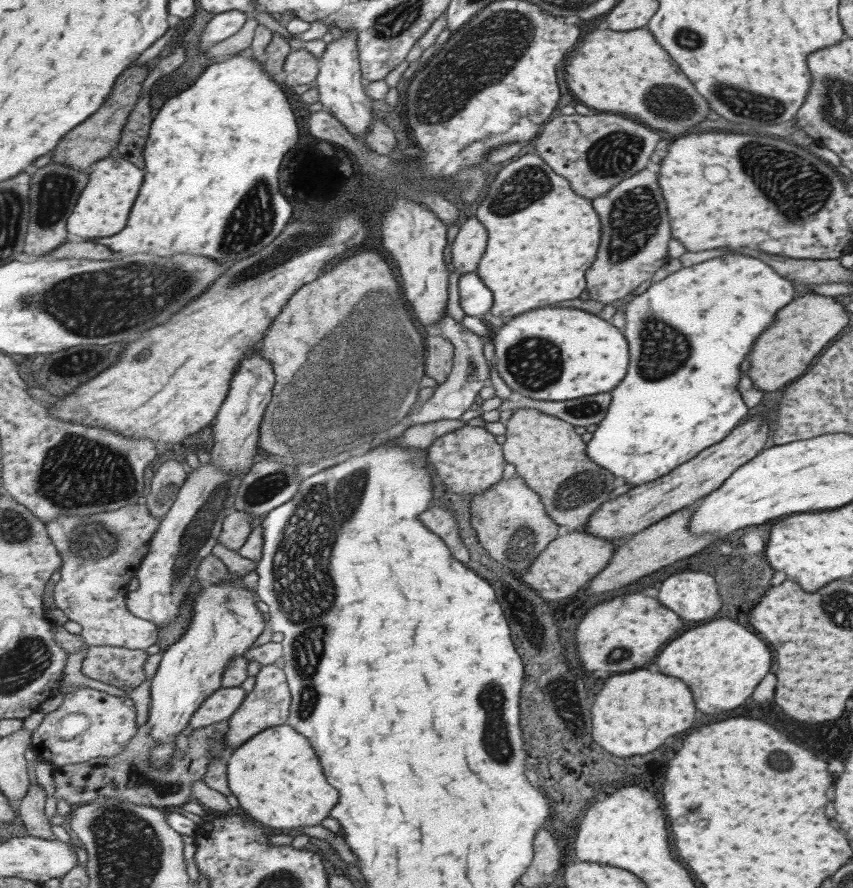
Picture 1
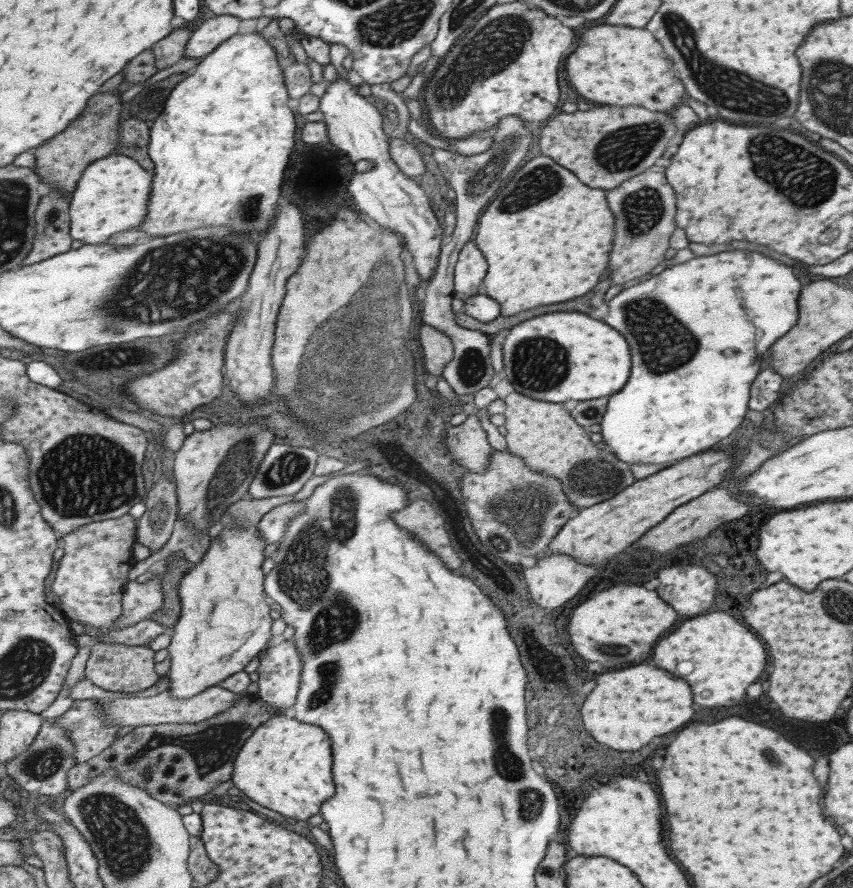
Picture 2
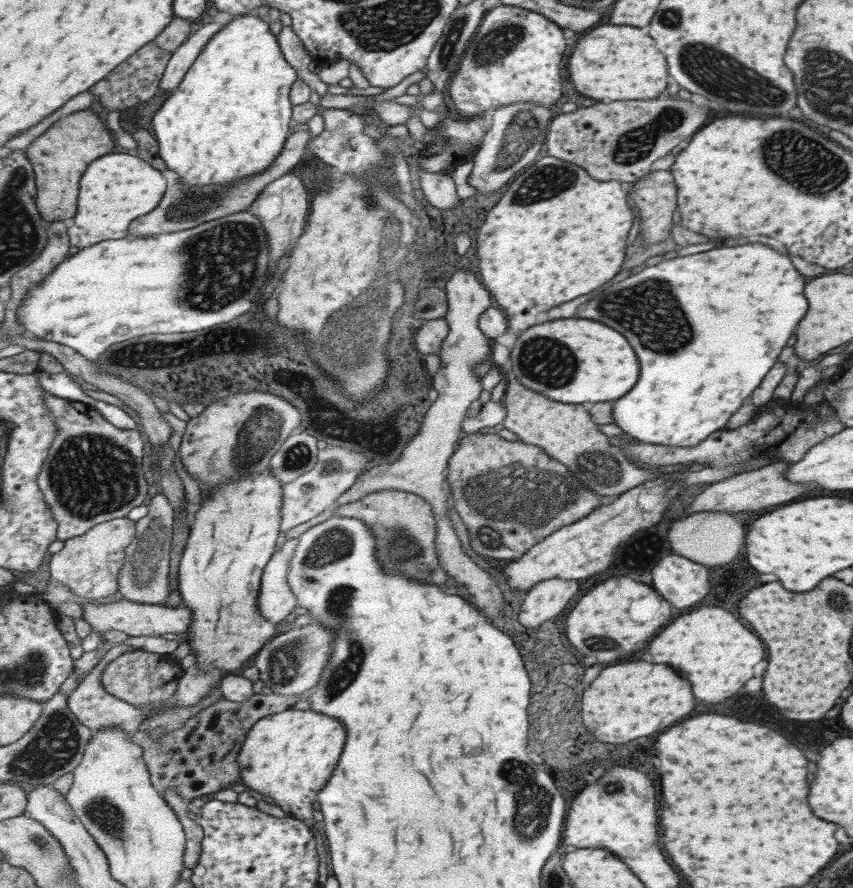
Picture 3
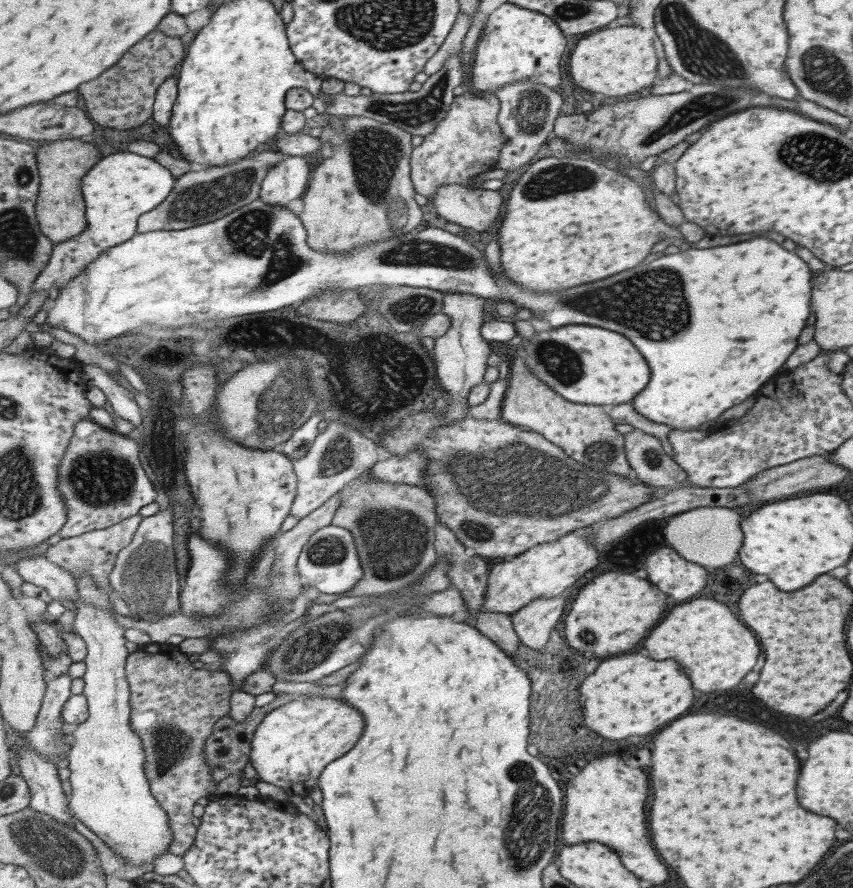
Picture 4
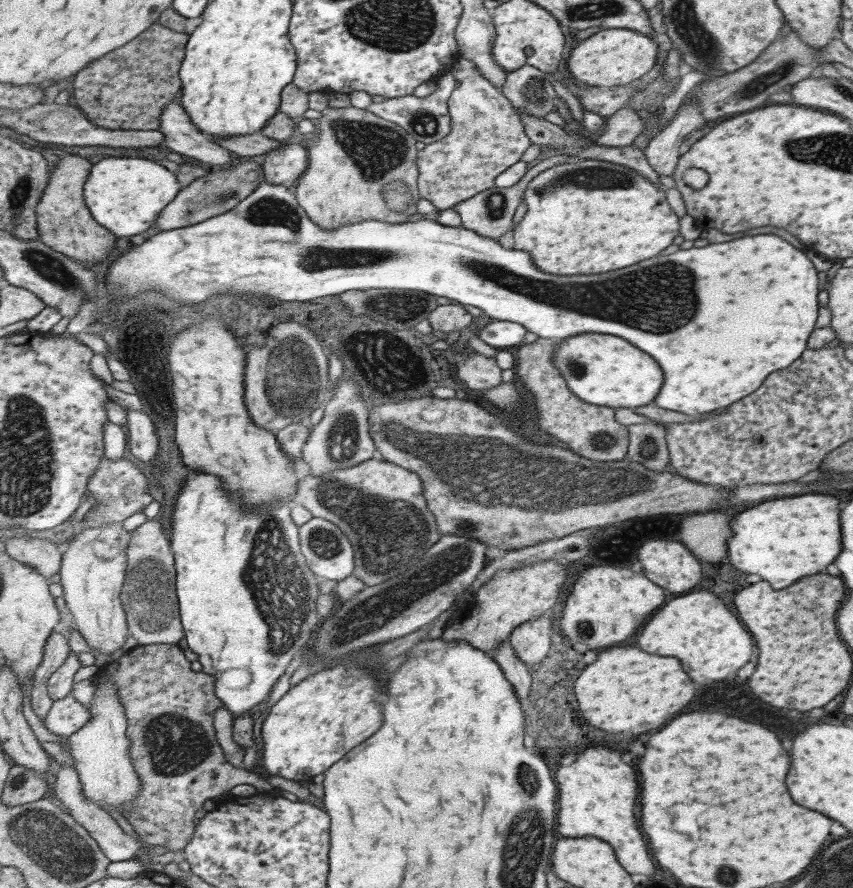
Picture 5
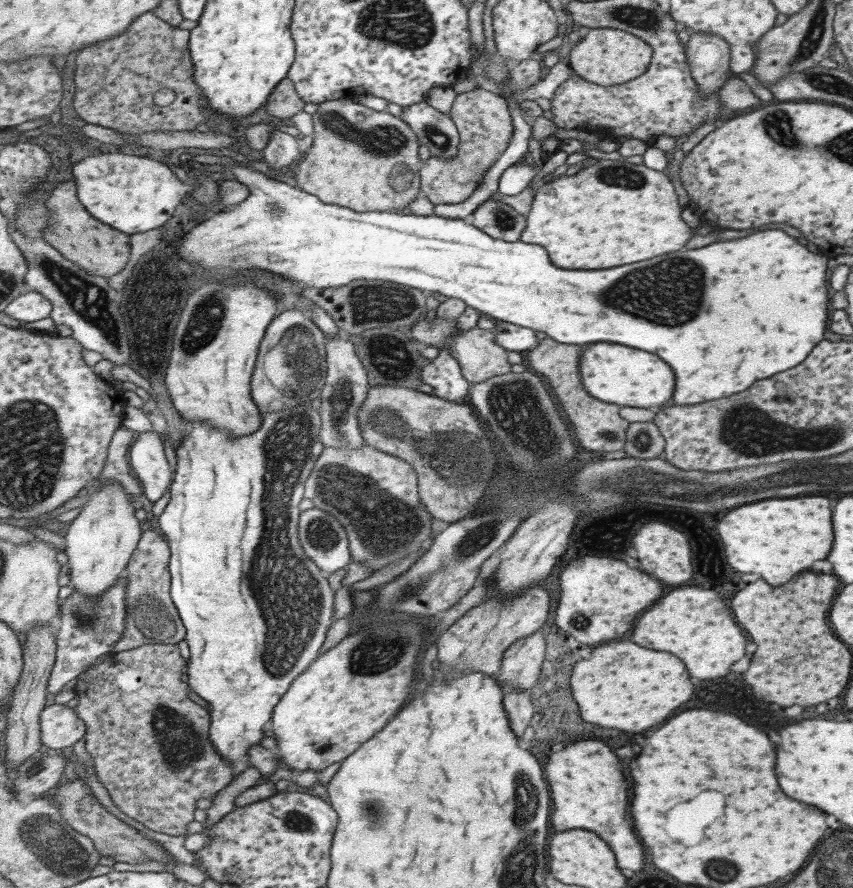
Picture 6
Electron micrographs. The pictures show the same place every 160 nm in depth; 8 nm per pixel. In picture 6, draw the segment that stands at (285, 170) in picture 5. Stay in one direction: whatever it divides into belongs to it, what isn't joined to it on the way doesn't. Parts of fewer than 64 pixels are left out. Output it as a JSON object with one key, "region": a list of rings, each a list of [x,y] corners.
{"region":[[[279,128],[270,130],[269,145],[261,154],[268,166],[277,170],[292,168],[293,162],[299,156],[304,156],[295,136],[280,132]]]}

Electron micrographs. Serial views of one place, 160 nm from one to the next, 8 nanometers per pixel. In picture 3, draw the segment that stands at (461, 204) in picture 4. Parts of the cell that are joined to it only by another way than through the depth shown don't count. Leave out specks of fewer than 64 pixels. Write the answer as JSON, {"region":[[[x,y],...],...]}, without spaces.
{"region":[[[417,168],[420,180],[421,189],[429,203],[442,210],[451,210],[451,208],[457,208],[459,206],[459,194],[457,194],[457,186],[453,182],[453,178],[450,175],[439,174],[439,173],[430,173],[429,171],[419,172]]]}

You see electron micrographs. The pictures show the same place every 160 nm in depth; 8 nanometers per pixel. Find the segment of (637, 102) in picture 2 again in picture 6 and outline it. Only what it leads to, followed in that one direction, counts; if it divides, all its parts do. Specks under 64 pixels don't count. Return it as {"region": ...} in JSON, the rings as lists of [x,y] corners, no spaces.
{"region":[[[591,28],[573,45],[567,65],[587,82],[597,86],[611,86],[633,80],[643,74],[650,63],[651,55],[651,47],[632,34],[612,28]]]}

